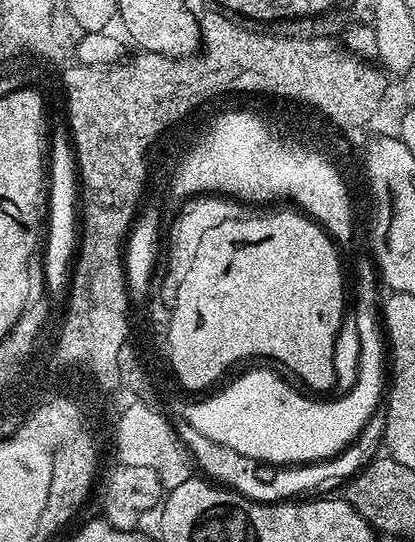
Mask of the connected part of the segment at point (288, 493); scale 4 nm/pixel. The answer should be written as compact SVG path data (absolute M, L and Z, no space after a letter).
M379 407L371 415L371 419L367 419L365 426L357 432L356 439L350 441L341 452L333 457L326 457L323 461L293 463L288 467L278 468L281 470L273 478L269 478L256 477L251 470L245 469L247 461L240 453L236 453L235 450L223 443L215 443L215 439L207 439L207 435L203 435L203 431L191 427L188 421L181 419L175 425L179 439L189 450L192 464L206 478L232 489L234 493L242 493L244 497L249 497L252 501L266 503L277 503L282 499L297 499L308 494L305 493L308 489L325 489L328 485L335 484L336 481L341 483L355 476L360 469L365 468L374 457L382 452L386 427L387 411L384 407Z

